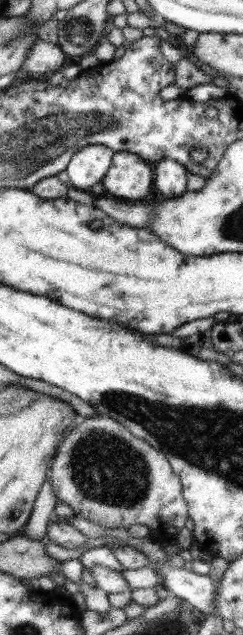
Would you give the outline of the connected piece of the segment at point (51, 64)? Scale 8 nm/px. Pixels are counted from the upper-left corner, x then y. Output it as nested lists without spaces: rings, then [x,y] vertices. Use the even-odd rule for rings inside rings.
[[[37,39],[29,49],[27,55],[21,61],[21,73],[27,73],[29,77],[33,73],[47,73],[47,71],[61,71],[65,63],[65,55],[61,53],[61,47],[55,43],[47,43]]]

